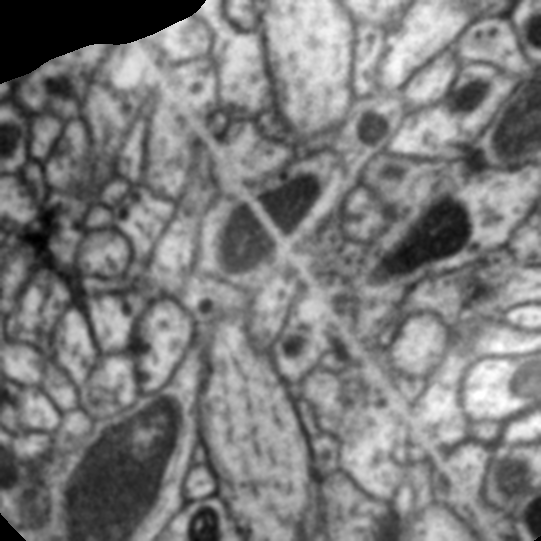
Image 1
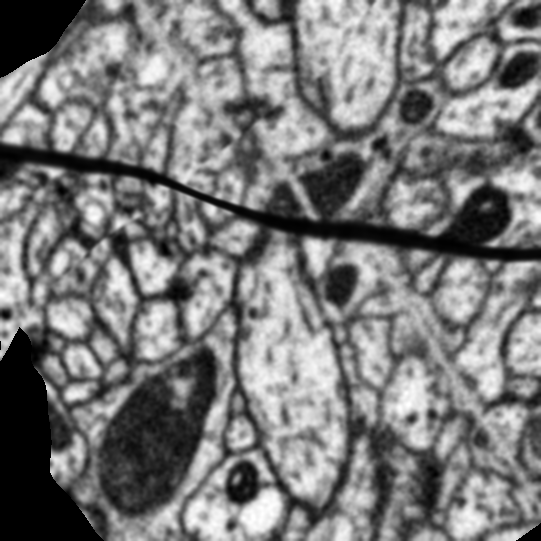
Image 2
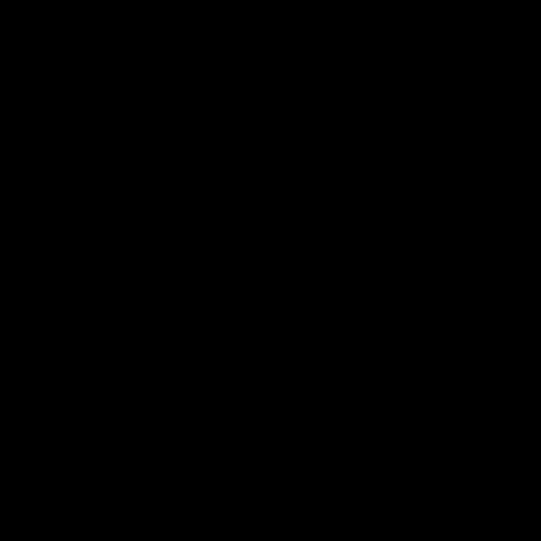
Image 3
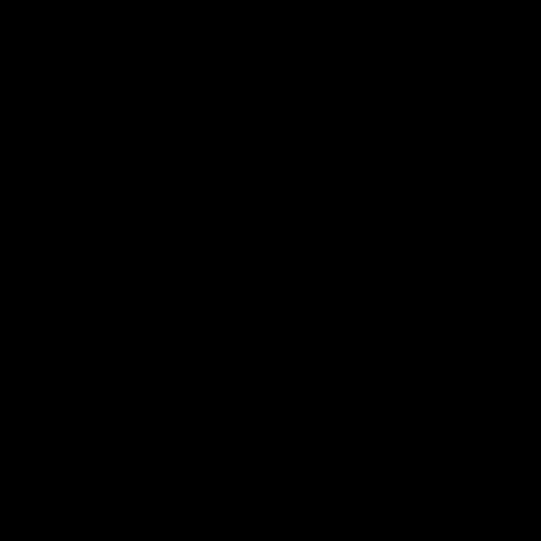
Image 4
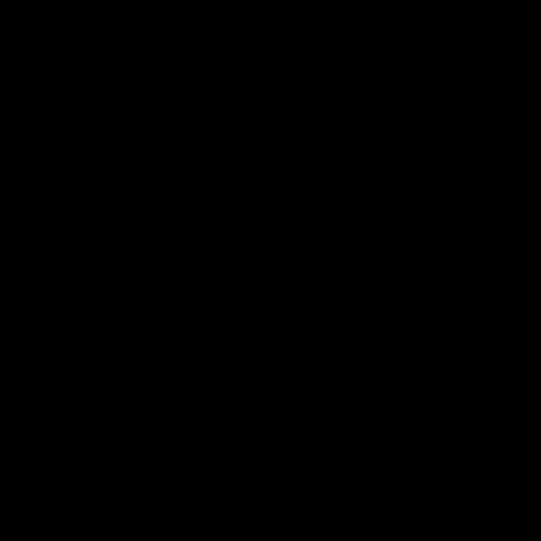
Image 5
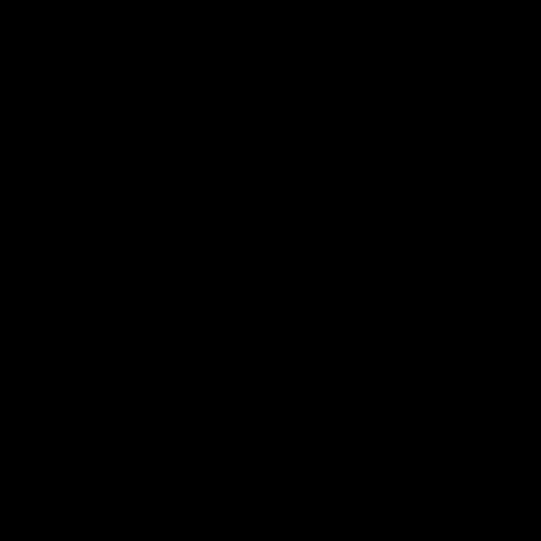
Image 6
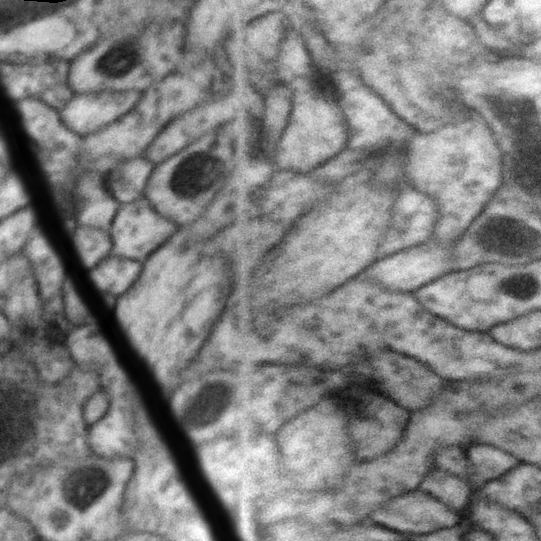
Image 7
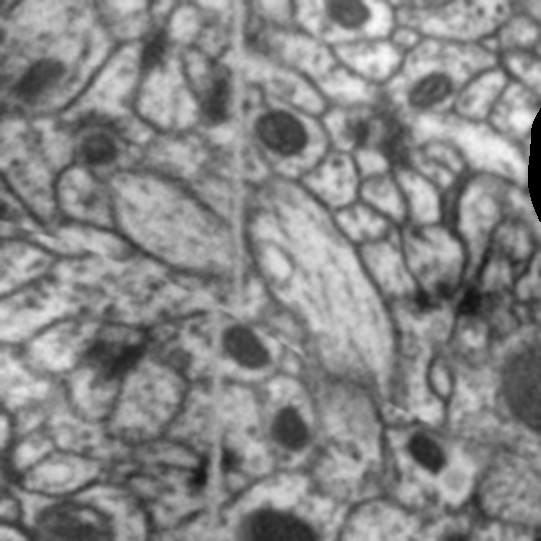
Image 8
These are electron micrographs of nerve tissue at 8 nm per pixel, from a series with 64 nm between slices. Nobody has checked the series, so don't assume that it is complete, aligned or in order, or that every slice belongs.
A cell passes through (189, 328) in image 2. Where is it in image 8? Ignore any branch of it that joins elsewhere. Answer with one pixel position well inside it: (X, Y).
(385, 266)

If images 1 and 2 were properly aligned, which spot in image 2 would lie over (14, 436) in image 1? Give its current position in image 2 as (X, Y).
(53, 387)

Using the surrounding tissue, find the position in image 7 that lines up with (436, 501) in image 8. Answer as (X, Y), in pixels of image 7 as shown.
(81, 539)

